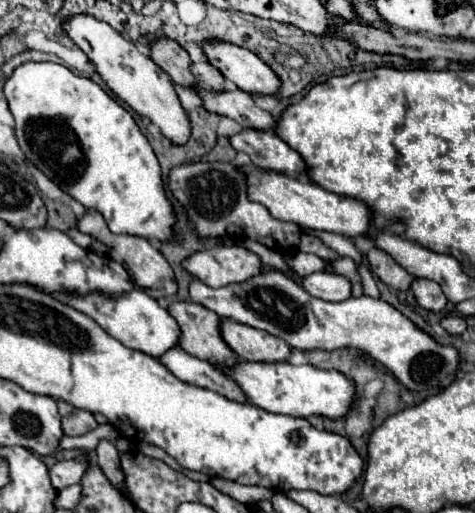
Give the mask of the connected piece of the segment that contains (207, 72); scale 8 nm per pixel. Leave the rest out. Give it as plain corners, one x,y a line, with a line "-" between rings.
193,62
191,72
193,72
195,80
201,82
201,86
205,86
209,90
225,90
223,74
217,68
213,68
209,62

